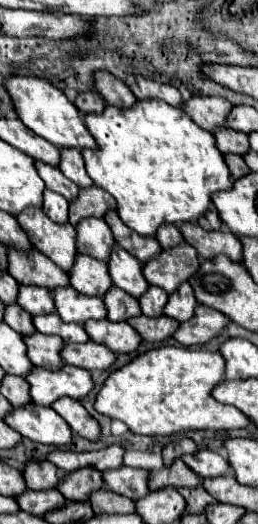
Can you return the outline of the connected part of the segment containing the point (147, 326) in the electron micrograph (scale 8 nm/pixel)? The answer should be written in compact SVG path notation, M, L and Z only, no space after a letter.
M145 315L131 317L131 319L127 319L127 323L135 327L135 331L141 335L141 339L155 341L155 343L171 337L173 331L179 327L179 323L175 319L169 319L169 317L145 317Z

